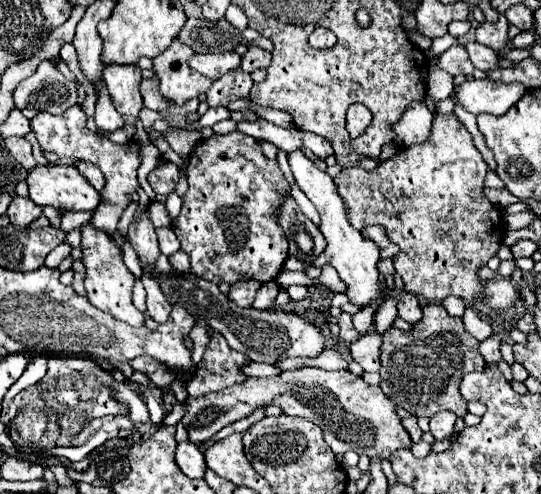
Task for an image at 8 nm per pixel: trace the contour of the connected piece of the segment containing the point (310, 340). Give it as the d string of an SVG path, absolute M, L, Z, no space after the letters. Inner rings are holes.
M158 256L152 274L156 282L162 286L164 296L170 304L188 308L192 316L202 320L208 328L222 334L230 348L248 354L254 362L262 364L276 364L286 358L316 358L324 350L324 334L322 328L306 322L304 318L296 316L294 312L282 312L282 310L256 310L256 308L240 308L228 300L226 294L218 290L214 282L200 280L192 274L178 272L170 266L168 256Z

